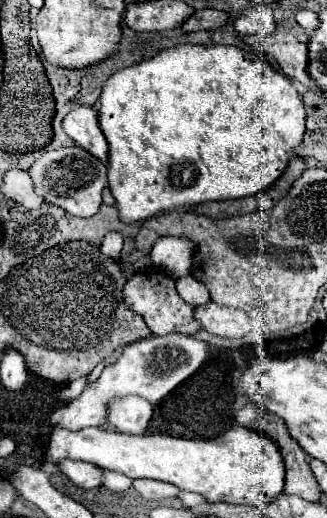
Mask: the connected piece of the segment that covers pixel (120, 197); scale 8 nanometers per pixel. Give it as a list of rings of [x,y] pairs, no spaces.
[[[181,44],[169,50],[163,50],[155,54],[149,60],[143,60],[135,66],[123,68],[117,74],[113,74],[105,86],[103,94],[99,98],[99,124],[101,130],[109,142],[109,188],[117,200],[117,210],[119,218],[125,224],[135,224],[141,220],[147,220],[159,212],[171,210],[171,208],[181,208],[181,206],[193,206],[193,204],[203,204],[211,200],[231,200],[231,198],[245,198],[253,196],[265,188],[269,188],[283,172],[285,166],[289,164],[289,158],[293,150],[303,142],[303,132],[305,132],[305,120],[307,120],[307,110],[305,104],[291,84],[291,80],[271,68],[267,60],[263,60],[257,54],[245,52],[237,46],[226,45],[194,45]]]

